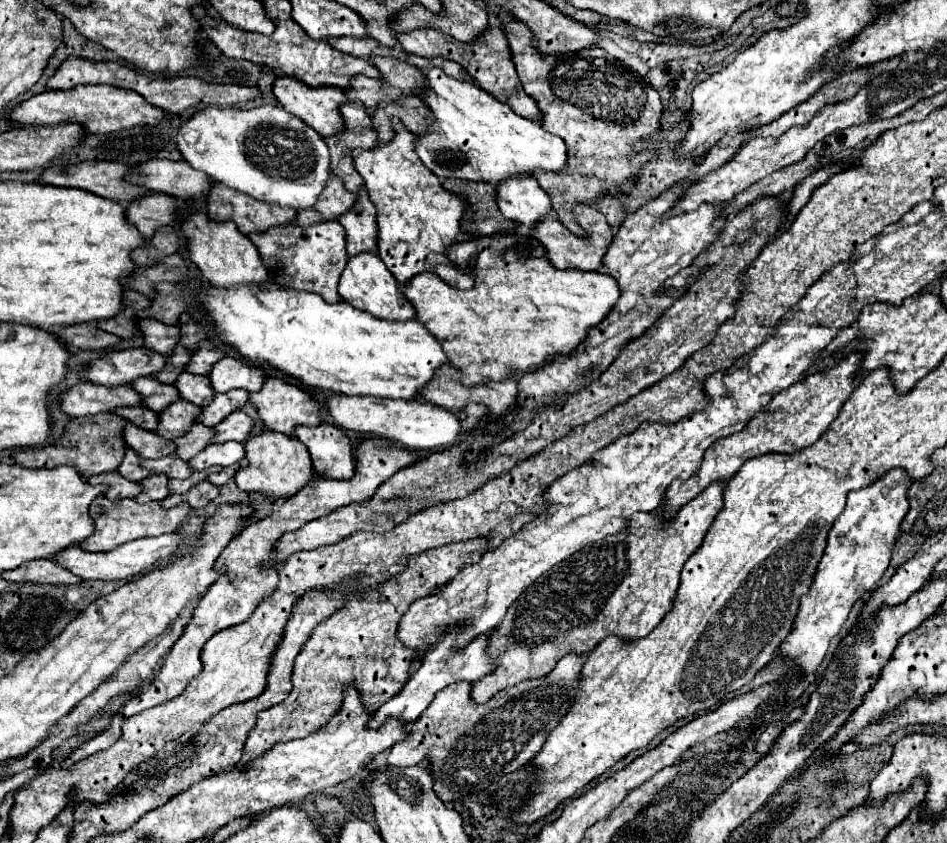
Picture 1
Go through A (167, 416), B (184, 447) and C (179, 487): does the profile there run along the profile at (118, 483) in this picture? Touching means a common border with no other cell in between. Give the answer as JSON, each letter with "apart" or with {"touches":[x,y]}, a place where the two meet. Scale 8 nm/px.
{"A":"apart","B":"apart","C":"apart"}

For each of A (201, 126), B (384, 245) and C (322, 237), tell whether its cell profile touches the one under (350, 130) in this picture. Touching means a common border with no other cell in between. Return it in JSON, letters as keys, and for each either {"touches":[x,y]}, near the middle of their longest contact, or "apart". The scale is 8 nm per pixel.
{"A":{"touches":[328,146]},"B":{"touches":[364,149]},"C":"apart"}

